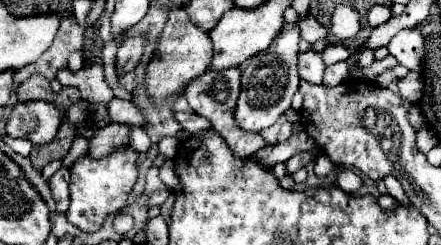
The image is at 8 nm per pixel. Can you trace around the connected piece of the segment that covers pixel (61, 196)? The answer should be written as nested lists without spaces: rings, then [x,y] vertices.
[[[60,167],[52,177],[50,177],[50,191],[56,201],[56,213],[66,213],[68,203],[70,203],[70,193],[68,193],[68,181],[70,181],[70,169]]]

